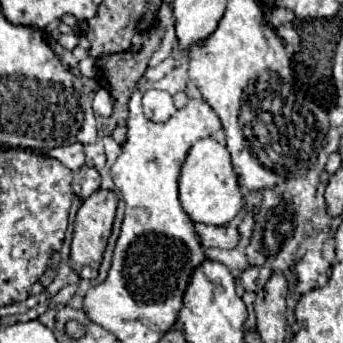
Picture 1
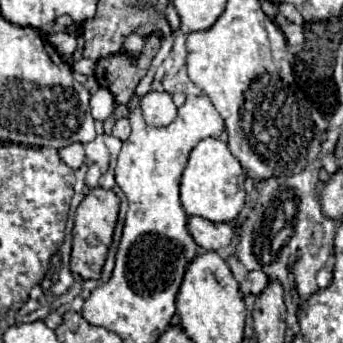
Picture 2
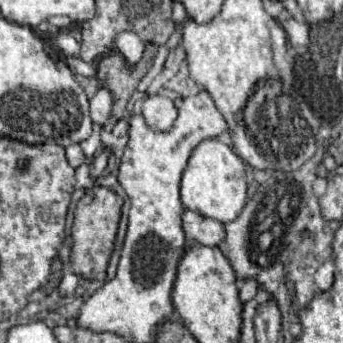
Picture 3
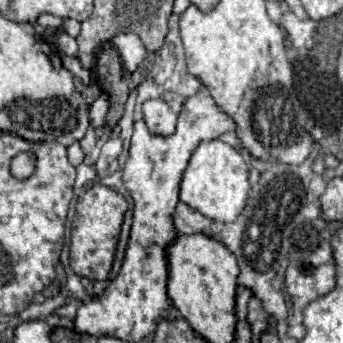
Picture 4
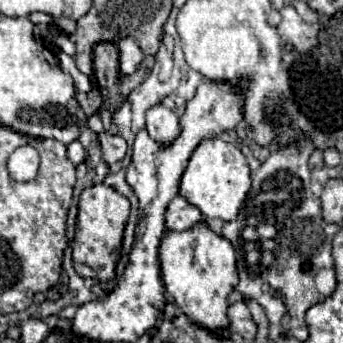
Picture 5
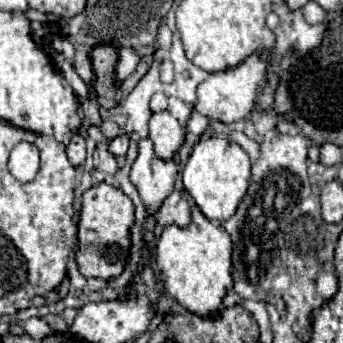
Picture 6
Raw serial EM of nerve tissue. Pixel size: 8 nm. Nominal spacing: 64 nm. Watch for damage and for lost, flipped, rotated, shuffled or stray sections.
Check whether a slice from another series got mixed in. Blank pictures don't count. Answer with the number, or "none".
none

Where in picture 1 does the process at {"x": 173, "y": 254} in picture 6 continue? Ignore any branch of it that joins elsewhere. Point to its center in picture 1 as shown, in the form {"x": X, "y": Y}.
{"x": 213, "y": 315}

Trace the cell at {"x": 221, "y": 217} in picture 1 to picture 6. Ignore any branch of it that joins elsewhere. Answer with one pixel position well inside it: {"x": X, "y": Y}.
{"x": 217, "y": 175}

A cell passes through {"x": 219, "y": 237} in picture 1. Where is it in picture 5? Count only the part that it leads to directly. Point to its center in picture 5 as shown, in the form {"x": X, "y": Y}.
{"x": 180, "y": 216}

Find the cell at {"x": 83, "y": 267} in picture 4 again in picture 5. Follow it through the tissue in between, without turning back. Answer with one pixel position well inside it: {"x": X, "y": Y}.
{"x": 97, "y": 246}

